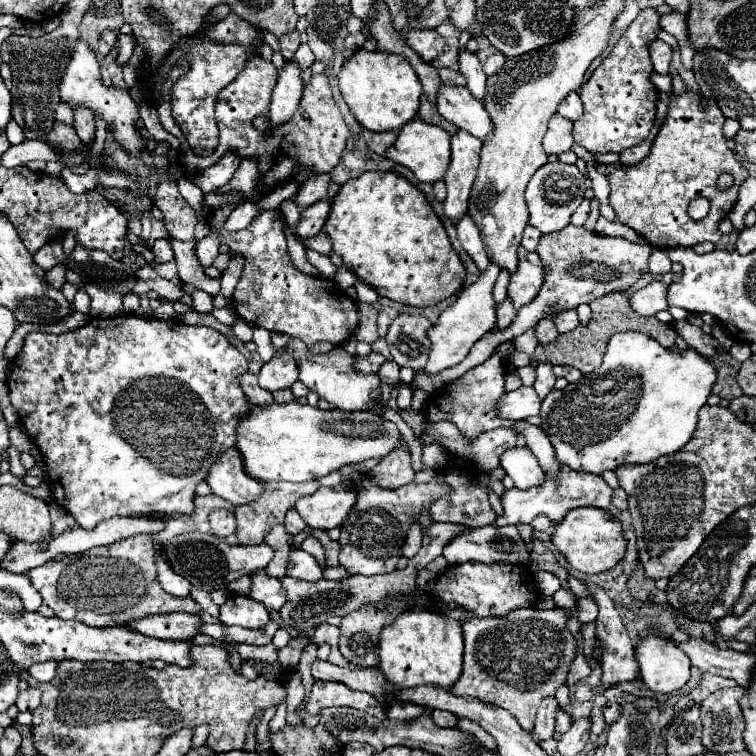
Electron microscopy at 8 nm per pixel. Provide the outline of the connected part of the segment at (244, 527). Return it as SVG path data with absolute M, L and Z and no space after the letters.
M267 482L265 492L255 500L255 504L245 504L235 508L237 516L237 540L241 546L257 546L265 542L265 536L271 532L275 524L281 524L285 520L287 508L291 508L301 496L311 494L319 488L319 482L307 482L307 484L291 484L291 482Z

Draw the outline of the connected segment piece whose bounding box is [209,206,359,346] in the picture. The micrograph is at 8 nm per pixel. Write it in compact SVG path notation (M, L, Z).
M233 206L215 208L211 212L209 224L213 230L221 232L223 242L231 248L231 252L245 256L245 270L233 294L235 312L253 326L265 328L269 332L289 334L303 340L307 346L313 346L317 342L343 346L359 326L357 302L353 302L337 282L303 274L293 266L287 254L287 242L277 210L261 212L245 230L223 232L223 224L231 210Z

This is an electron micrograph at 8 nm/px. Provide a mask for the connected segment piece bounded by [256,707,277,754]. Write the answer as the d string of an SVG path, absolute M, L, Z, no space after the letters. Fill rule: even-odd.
M276 707L269 708L264 713L256 729L256 751L259 753L272 753L272 744L269 738L269 722L276 713Z

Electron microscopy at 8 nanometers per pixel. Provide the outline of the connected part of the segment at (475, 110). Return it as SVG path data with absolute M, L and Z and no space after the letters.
M443 86L437 96L437 110L439 114L453 122L457 128L477 136L479 140L487 140L493 134L493 122L479 100L467 92L467 88L453 88Z

